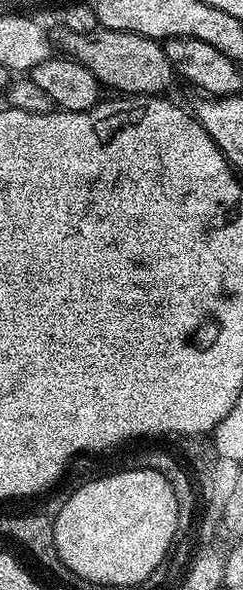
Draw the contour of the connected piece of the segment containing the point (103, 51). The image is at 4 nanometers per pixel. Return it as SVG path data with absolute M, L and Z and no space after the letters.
M97 29L90 33L74 33L64 31L61 34L60 43L65 47L69 56L75 57L105 88L113 87L113 92L125 95L164 95L167 87L174 80L174 66L167 59L163 46L157 40L145 39L142 35L126 33L125 31L106 31Z

